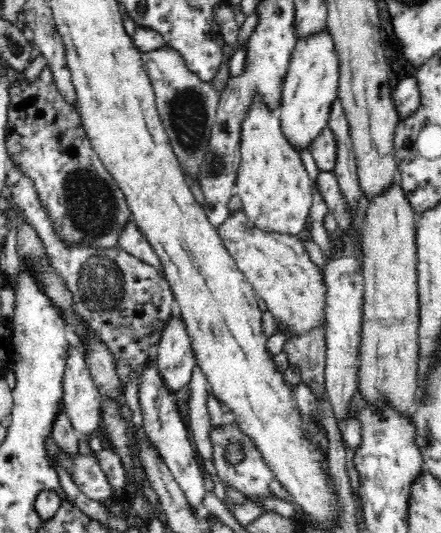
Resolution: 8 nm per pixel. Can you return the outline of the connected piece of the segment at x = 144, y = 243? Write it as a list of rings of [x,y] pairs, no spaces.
[[[132,222],[127,223],[129,223],[129,226],[127,226],[123,234],[119,236],[118,248],[126,250],[135,258],[152,266],[155,270],[158,270],[158,275],[164,278],[165,269],[163,269],[163,263],[161,263],[161,259],[159,259],[159,255],[155,253],[155,249],[153,249],[151,243],[149,243],[137,226],[133,226]]]

